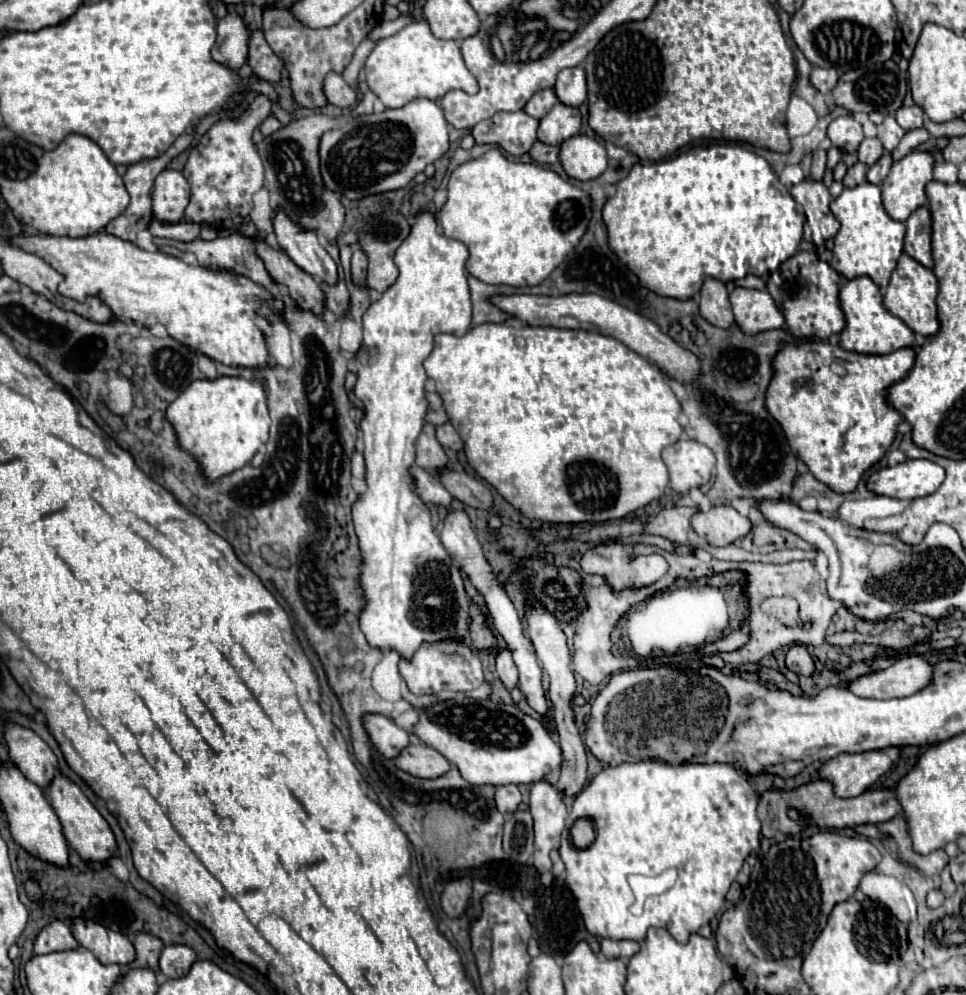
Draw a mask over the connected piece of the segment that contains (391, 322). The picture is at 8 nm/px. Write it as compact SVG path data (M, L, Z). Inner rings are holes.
M421 212L411 226L411 234L401 242L395 252L395 264L399 278L389 286L383 296L373 302L363 314L363 344L355 356L357 384L355 396L365 406L365 418L361 420L363 432L363 456L367 466L367 492L353 506L353 524L363 552L361 586L367 606L359 618L361 630L371 646L393 648L401 656L411 658L413 652L427 640L463 638L469 644L469 606L471 600L463 588L459 568L453 566L451 556L441 546L439 536L431 526L431 514L421 498L415 494L415 484L409 476L409 466L415 462L415 440L425 424L425 358L431 354L433 338L441 332L463 336L471 324L471 298L467 282L467 258L469 250L463 242L447 238L437 224L433 212Z

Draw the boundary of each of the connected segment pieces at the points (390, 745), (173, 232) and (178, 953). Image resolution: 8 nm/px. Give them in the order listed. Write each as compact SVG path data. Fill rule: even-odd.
M365 716L365 730L369 732L375 748L385 758L395 758L403 748L409 746L409 738L405 730L401 730L393 720L385 716Z
M153 220L149 226L153 236L163 236L179 242L193 242L199 238L199 224L189 224L189 222L177 222L177 224L161 224L159 220Z
M171 944L161 950L159 968L167 978L181 978L187 974L191 964L197 960L195 952L183 944Z

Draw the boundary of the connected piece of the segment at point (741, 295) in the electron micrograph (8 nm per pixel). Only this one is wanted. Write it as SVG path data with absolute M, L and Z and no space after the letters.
M735 288L729 294L735 322L745 334L757 334L763 330L773 330L785 326L781 310L775 306L775 300L769 292Z

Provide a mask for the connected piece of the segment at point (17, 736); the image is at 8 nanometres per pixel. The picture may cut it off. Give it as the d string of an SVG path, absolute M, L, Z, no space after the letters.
M7 722L5 740L9 746L9 756L21 774L47 790L57 774L57 758L51 748L29 728Z

